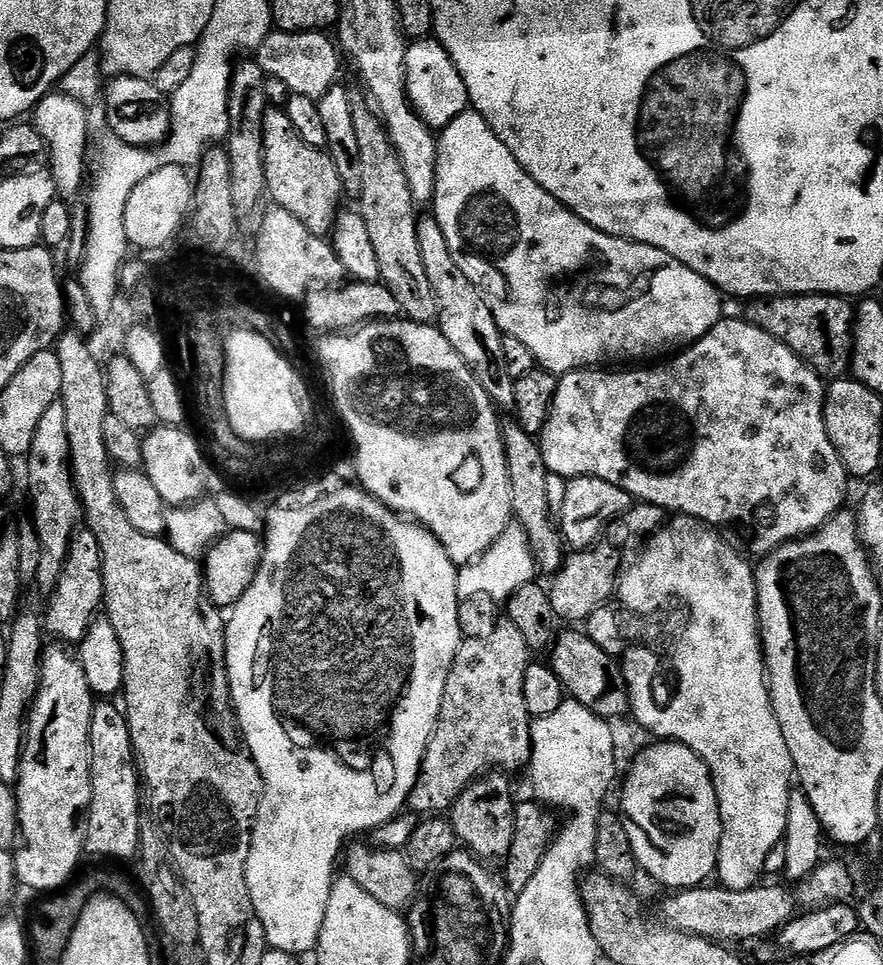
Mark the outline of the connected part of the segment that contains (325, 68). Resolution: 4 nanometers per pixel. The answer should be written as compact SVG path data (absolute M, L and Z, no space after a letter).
M273 30L262 42L254 59L264 71L265 77L281 80L289 89L289 93L305 96L317 101L326 90L336 83L336 75L340 72L342 56L337 45L327 40L323 31L314 32L282 32Z

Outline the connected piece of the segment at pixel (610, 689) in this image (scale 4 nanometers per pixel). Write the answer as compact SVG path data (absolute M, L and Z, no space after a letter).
M561 631L550 649L550 655L550 666L554 674L558 674L565 693L571 699L577 700L586 706L586 710L609 722L615 721L615 716L629 715L628 687L624 682L623 671L606 650L601 650L599 646L594 646L594 642L590 642L587 632Z

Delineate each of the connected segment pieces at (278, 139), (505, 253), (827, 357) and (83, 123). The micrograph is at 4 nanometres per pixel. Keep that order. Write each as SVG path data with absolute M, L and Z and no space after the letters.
M270 106L262 118L264 135L264 162L266 164L267 195L272 196L271 203L286 210L306 226L316 236L327 237L334 227L334 221L341 207L340 195L346 188L331 156L324 148L315 148L307 144L294 130L287 111L283 107Z
M475 110L458 114L439 133L436 189L430 204L436 207L436 221L442 226L442 234L446 234L446 246L450 246L454 262L458 262L458 270L470 278L493 309L499 310L495 318L501 333L518 338L545 372L563 374L608 366L611 360L640 362L643 356L660 358L677 346L700 340L722 318L720 289L678 262L678 258L649 244L607 236L575 216L530 178Z
M809 292L803 296L757 296L749 299L746 319L749 324L766 330L778 342L790 346L798 358L802 358L825 381L831 382L849 375L852 366L854 343L854 308L845 297L830 296L827 292Z
M53 90L42 97L30 113L30 123L42 136L42 142L48 147L47 167L56 183L56 194L59 199L69 202L80 192L84 184L84 163L90 152L90 132L88 136L88 111L84 104L68 97L61 90Z

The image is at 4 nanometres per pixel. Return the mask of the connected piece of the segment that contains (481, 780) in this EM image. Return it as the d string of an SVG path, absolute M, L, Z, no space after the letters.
M485 774L473 780L450 809L457 841L481 862L499 861L508 855L510 842L514 842L514 810L517 801L512 800L512 788L508 780L509 777L504 774Z

